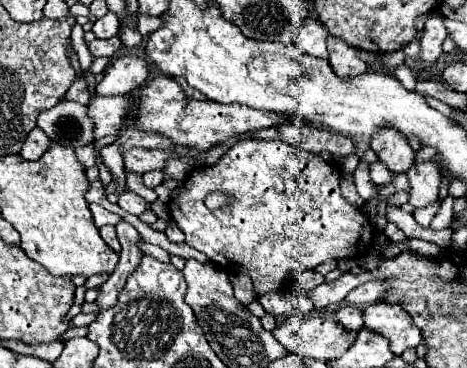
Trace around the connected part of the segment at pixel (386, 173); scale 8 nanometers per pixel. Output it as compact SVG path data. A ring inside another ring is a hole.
M375 161L375 163L369 165L369 175L371 175L371 181L377 183L379 187L385 185L385 183L389 183L393 179L393 173L383 163L379 163L379 161Z

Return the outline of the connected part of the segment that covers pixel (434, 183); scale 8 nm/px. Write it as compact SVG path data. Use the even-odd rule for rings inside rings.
M435 161L417 163L407 171L409 177L409 203L415 209L423 209L435 205L439 201L439 185L441 185L441 169Z

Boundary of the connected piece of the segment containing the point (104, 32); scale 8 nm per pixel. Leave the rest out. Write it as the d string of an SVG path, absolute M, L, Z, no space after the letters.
M109 11L107 15L103 15L101 19L97 19L93 23L93 33L99 39L109 39L109 37L117 35L117 29L119 29L119 19L117 19L117 15L113 15L113 11Z

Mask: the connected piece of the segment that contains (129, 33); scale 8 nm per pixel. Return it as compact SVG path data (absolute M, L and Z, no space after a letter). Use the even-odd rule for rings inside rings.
M127 27L127 29L123 31L123 35L121 35L121 43L123 43L125 47L137 47L137 45L141 45L141 41L143 41L143 37L141 37L133 27Z

